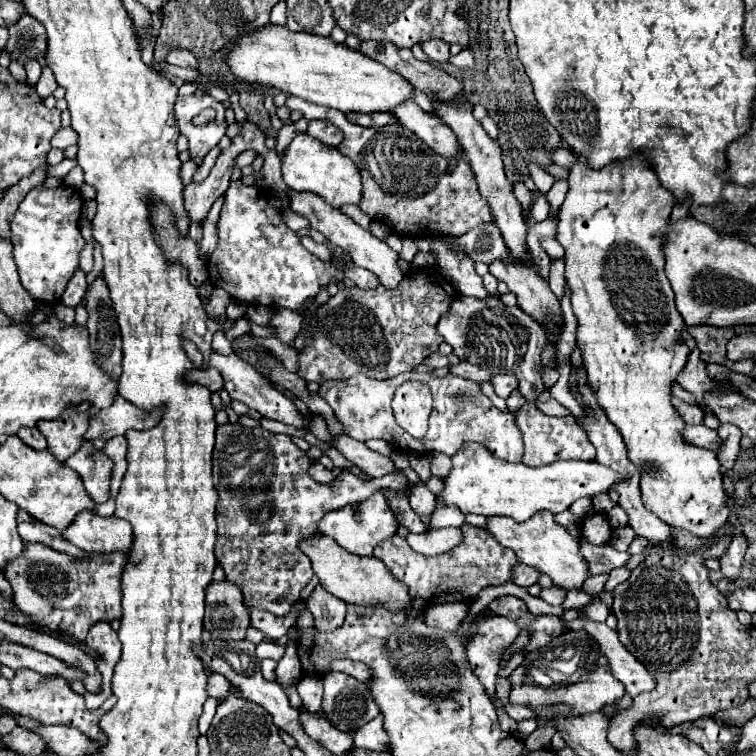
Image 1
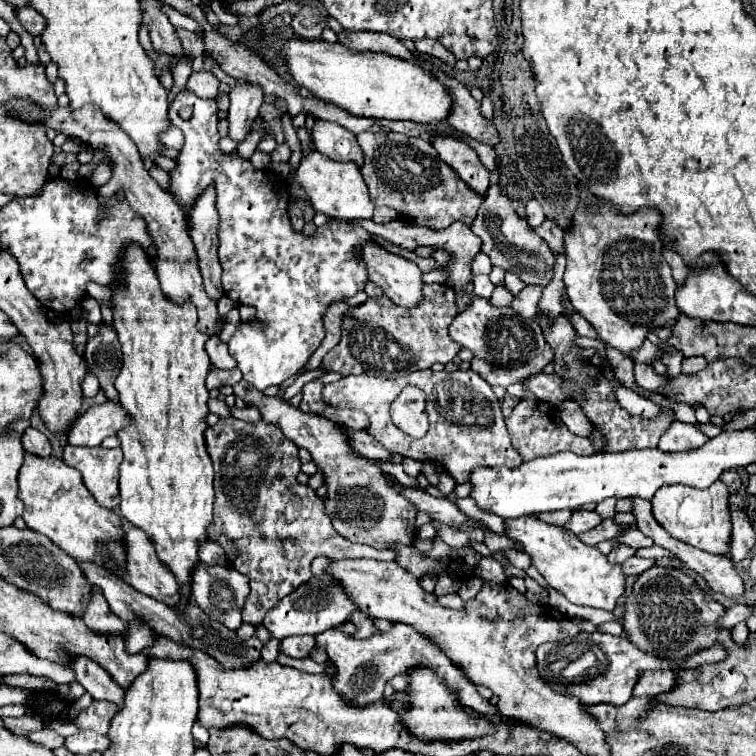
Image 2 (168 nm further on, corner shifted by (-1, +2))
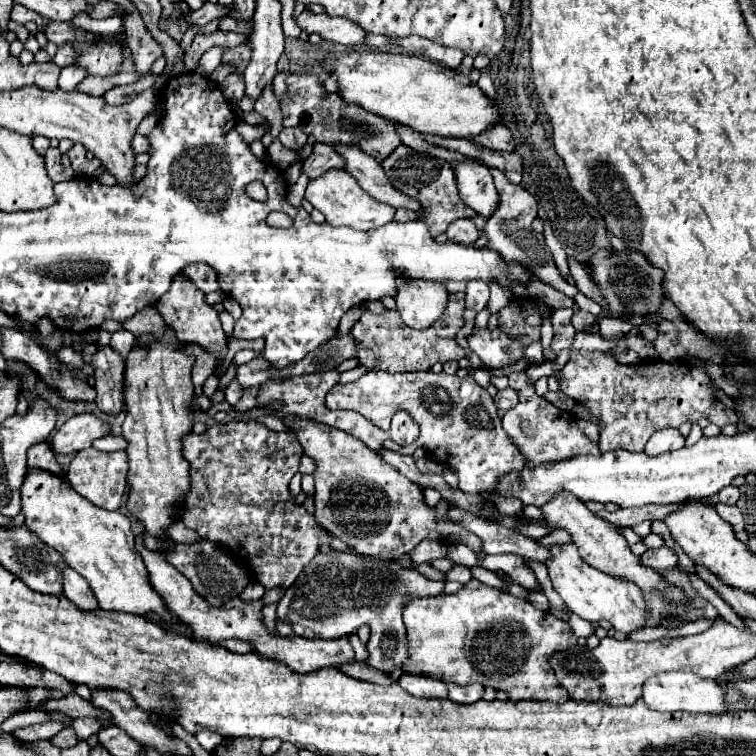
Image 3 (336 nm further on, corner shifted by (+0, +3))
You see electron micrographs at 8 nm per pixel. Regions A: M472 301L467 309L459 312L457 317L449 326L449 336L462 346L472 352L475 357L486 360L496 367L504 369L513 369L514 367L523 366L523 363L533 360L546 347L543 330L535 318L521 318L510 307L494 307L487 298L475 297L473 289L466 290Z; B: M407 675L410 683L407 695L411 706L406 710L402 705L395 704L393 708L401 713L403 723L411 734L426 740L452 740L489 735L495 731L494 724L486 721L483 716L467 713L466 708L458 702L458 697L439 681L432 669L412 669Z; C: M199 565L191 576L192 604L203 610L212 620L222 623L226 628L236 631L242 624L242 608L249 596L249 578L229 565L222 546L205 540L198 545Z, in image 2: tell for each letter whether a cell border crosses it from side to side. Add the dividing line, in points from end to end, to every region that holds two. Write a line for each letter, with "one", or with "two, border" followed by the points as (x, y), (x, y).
A: one
B: one
C: two, border (200, 561), (207, 565), (226, 563)

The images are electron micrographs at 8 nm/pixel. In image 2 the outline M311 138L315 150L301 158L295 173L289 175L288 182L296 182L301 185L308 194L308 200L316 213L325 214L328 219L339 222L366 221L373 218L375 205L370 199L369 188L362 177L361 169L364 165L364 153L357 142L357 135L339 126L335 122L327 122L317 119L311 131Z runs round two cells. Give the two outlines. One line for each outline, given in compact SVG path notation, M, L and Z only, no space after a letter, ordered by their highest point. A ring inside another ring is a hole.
M317 119L311 131L311 138L316 151L337 162L354 162L358 169L364 165L364 153L357 142L357 135L339 126L335 122L327 122Z
M313 150L309 155L301 158L300 164L297 166L295 173L289 175L288 182L296 182L301 185L308 194L308 200L311 207L316 213L325 214L328 219L339 222L366 221L373 218L375 205L370 199L369 188L362 177L361 169L358 169L354 162L337 162Z

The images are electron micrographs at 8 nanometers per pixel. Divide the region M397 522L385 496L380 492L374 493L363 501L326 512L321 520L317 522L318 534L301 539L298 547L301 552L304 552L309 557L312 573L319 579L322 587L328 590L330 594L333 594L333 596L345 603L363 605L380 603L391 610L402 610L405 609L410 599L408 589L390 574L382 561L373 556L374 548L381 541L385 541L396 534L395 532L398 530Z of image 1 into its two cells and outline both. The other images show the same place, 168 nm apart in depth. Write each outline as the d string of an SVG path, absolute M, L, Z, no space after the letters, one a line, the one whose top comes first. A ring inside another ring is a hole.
M378 492L363 501L326 512L317 522L317 531L320 535L330 536L337 544L353 554L370 557L373 556L374 548L381 541L385 541L396 534L395 532L398 530L397 522L393 511L389 508L387 499L382 493Z
M320 533L301 539L298 547L309 557L312 573L319 579L322 587L345 603L363 605L380 603L391 610L402 610L407 606L410 599L408 589L390 574L378 558L353 554L337 544L330 536Z

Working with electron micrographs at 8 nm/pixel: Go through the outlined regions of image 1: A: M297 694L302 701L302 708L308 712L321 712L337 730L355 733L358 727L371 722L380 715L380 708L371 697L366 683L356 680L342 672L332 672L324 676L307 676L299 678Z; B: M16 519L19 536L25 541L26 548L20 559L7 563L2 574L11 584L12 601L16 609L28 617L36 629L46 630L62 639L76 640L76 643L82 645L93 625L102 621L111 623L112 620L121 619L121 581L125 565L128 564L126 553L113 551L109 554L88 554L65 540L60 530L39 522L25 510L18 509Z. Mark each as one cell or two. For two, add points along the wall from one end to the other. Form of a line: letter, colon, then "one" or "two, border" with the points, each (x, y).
A: two, border (323, 676), (324, 690), (320, 710)
B: two, border (26, 544), (42, 543), (80, 559), (90, 555)

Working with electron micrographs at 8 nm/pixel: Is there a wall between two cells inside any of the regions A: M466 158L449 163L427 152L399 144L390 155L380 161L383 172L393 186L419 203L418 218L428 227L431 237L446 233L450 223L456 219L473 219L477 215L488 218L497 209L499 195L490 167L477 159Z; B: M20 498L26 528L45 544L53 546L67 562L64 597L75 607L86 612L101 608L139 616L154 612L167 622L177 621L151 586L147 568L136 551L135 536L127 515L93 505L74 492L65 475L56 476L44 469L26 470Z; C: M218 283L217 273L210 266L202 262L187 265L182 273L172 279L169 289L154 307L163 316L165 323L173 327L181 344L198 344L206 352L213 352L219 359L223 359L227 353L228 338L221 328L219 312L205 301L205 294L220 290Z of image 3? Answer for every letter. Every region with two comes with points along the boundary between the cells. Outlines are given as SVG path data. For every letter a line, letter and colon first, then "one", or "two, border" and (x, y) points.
A: two, border (451, 163), (450, 167), (454, 173), (458, 196), (478, 214)
B: two, border (68, 568), (72, 568), (86, 581), (99, 607)
C: two, border (182, 272), (193, 283), (204, 294)

